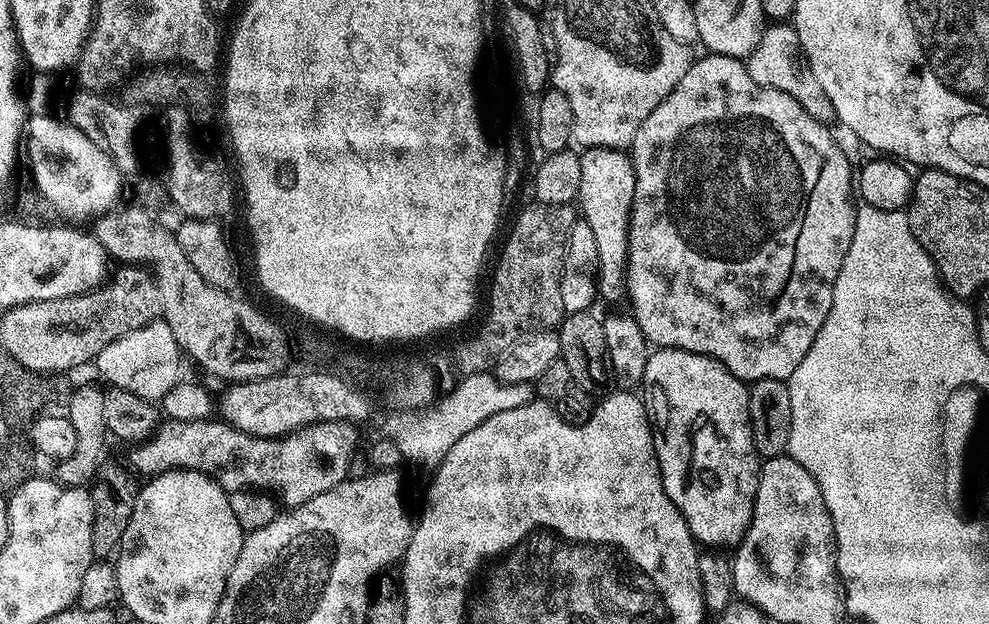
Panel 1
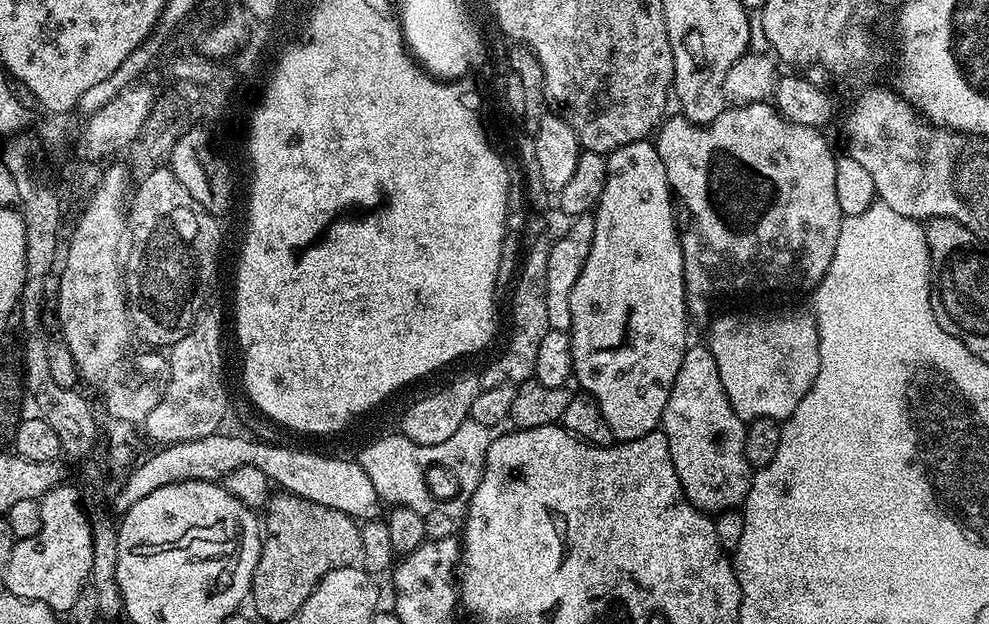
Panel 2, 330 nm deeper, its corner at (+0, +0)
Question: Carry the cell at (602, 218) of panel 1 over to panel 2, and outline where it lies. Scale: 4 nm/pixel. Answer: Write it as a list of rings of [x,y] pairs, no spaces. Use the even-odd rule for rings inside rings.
[[[645,138],[643,140],[635,140],[626,146],[616,148],[613,152],[607,153],[606,156],[608,165],[606,166],[606,186],[602,190],[602,198],[596,203],[594,215],[596,221],[594,222],[594,242],[590,246],[590,258],[586,258],[586,266],[582,266],[582,274],[578,274],[578,282],[574,282],[574,290],[570,290],[570,322],[572,323],[572,331],[570,333],[572,338],[572,375],[575,383],[580,383],[585,393],[592,396],[596,400],[598,410],[602,410],[602,418],[606,418],[606,426],[610,426],[613,437],[617,441],[623,442],[625,440],[637,440],[646,434],[657,431],[661,427],[664,411],[666,410],[666,402],[670,398],[670,390],[674,378],[678,378],[678,366],[682,366],[682,358],[686,354],[686,350],[690,346],[690,339],[688,340],[688,324],[690,325],[690,317],[688,314],[688,293],[684,291],[684,255],[682,254],[682,246],[680,245],[680,238],[682,235],[681,229],[676,229],[676,212],[672,209],[674,205],[674,193],[668,179],[666,178],[666,166],[662,166],[662,158],[658,154],[655,143],[651,139]]]

